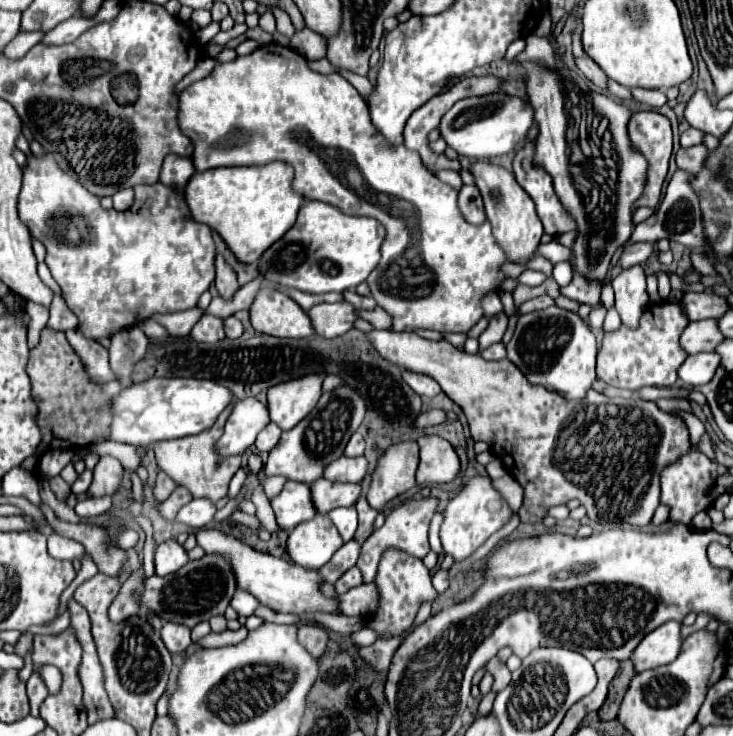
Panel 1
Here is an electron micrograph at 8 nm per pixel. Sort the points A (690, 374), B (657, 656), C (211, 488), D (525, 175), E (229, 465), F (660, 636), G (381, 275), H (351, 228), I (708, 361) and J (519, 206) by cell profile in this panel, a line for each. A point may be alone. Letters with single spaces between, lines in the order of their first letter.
A I
B F
C E
D
G
H
J

